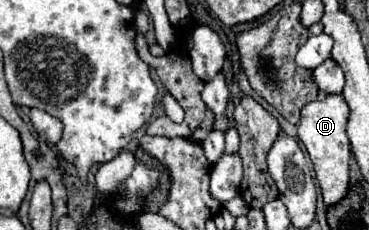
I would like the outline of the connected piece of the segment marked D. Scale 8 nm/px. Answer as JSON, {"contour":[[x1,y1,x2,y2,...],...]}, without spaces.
{"contour":[[326,94,302,108,302,118,298,124,298,138,304,142,314,172,324,196,326,206,334,206,348,194,350,184,350,142,346,136,346,120,348,120,348,106,340,94]]}

